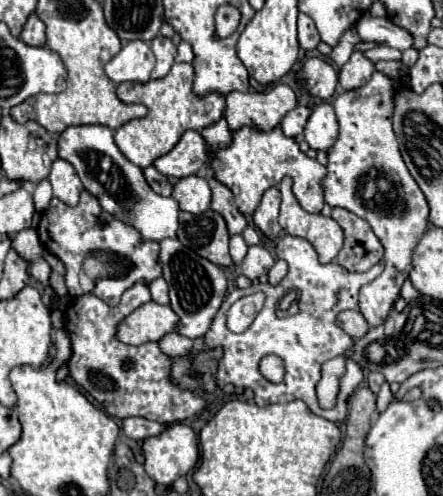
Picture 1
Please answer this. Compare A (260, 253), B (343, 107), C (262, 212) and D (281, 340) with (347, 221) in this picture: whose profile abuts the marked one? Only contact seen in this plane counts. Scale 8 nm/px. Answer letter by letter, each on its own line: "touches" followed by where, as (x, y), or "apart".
A: apart
B: touches (369, 226)
C: apart
D: touches (356, 271)

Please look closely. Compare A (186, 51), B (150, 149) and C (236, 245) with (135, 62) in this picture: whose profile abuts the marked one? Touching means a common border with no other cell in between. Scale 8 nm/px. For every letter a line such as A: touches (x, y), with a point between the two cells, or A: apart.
A: apart
B: touches (134, 82)
C: apart

